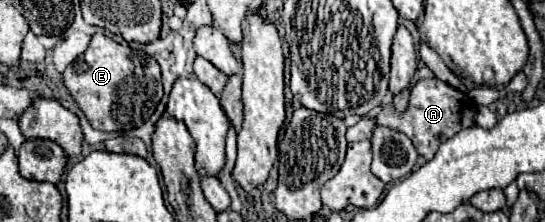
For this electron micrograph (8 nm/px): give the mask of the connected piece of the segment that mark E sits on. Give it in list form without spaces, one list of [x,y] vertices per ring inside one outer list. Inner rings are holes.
[[[95,33],[89,49],[65,69],[63,81],[93,129],[127,133],[143,125],[141,109],[147,99],[145,79],[141,73],[141,63],[135,59],[135,53],[127,43],[119,43],[105,33]]]

